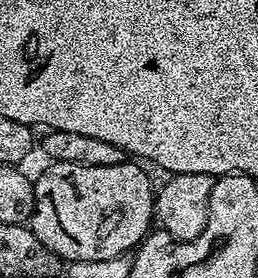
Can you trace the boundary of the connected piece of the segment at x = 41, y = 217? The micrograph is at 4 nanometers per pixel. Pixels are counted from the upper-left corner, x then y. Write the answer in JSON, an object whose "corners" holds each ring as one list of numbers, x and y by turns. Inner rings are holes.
{"corners":[[54,162,40,174,35,185,35,213,29,227,36,238,64,262,97,262,99,259,117,259,143,243,144,236,153,228,155,194,150,186,148,169,139,162,124,162,117,166,77,166,73,162]]}

